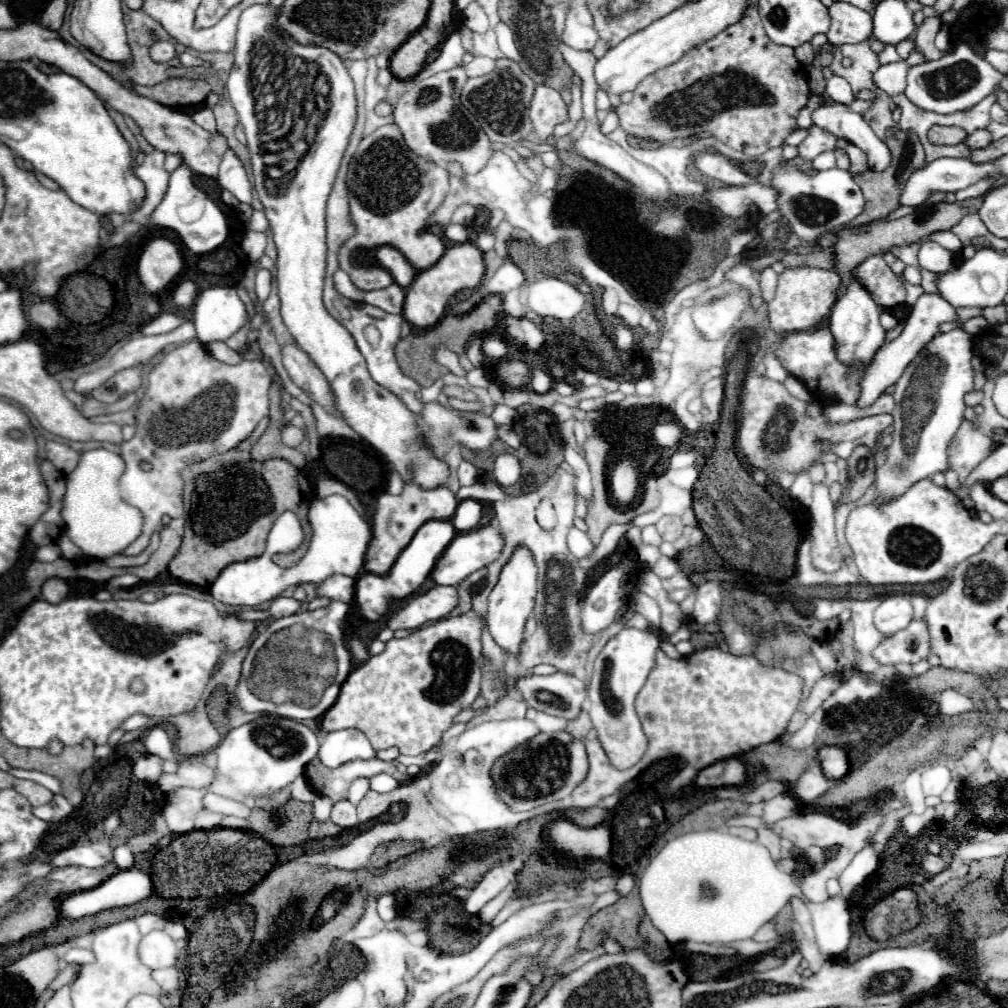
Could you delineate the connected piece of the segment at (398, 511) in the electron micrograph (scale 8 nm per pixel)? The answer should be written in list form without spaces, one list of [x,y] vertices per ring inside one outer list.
[[[405,484],[403,494],[391,496],[383,492],[377,498],[377,508],[373,516],[373,540],[369,542],[369,550],[365,556],[365,572],[387,576],[399,554],[405,550],[405,546],[411,542],[415,532],[429,520],[451,520],[455,516],[455,510],[459,506],[459,500],[449,488],[437,488],[431,492],[423,492],[421,488],[415,488],[415,484]]]

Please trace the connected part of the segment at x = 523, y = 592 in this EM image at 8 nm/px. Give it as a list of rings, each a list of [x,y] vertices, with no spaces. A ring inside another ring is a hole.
[[[519,544],[519,546],[515,546],[511,558],[501,568],[499,580],[489,594],[489,610],[485,616],[491,636],[495,638],[495,642],[501,648],[505,648],[509,652],[519,652],[519,648],[521,648],[523,628],[525,628],[525,622],[527,622],[529,614],[533,612],[533,604],[535,604],[535,594],[537,594],[535,588],[537,588],[537,564],[535,564],[529,548]]]

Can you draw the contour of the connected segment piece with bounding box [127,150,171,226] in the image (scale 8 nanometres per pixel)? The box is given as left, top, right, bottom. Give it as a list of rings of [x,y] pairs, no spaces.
[[[155,150],[153,154],[145,156],[145,162],[141,166],[135,168],[135,176],[139,176],[145,182],[147,196],[143,200],[143,206],[137,212],[133,212],[131,216],[127,216],[127,220],[139,222],[141,226],[147,226],[151,222],[151,214],[163,200],[163,196],[167,192],[169,176],[171,176],[163,164],[165,164],[165,152]]]

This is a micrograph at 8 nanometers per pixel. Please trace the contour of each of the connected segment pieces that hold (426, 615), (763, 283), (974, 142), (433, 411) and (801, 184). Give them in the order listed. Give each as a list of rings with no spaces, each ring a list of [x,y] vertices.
[[[433,586],[431,590],[409,598],[399,606],[393,616],[387,620],[391,630],[415,630],[421,628],[425,620],[445,618],[459,604],[457,586]]]
[[[765,268],[761,272],[761,280],[759,280],[761,294],[763,294],[763,300],[765,302],[771,302],[773,300],[775,290],[777,290],[777,284],[779,284],[779,274],[773,268]]]
[[[975,130],[973,134],[969,134],[967,138],[965,138],[965,144],[971,148],[971,150],[975,150],[975,148],[985,148],[985,146],[989,146],[993,142],[993,138],[991,138],[991,132],[989,130]]]
[[[435,402],[425,404],[425,410],[421,414],[421,424],[427,428],[425,430],[427,444],[435,450],[435,454],[439,458],[443,458],[447,454],[447,450],[451,448],[451,444],[455,444],[455,442],[471,444],[471,450],[487,450],[491,446],[491,442],[497,438],[497,426],[493,424],[493,420],[489,416],[449,410],[449,408],[435,404]]]
[[[781,162],[773,170],[771,182],[781,192],[779,212],[783,214],[783,218],[789,220],[793,232],[805,242],[817,242],[821,236],[841,230],[855,216],[859,216],[865,206],[863,194],[847,170],[831,168],[809,176],[805,172],[799,172],[799,168],[783,166]]]

